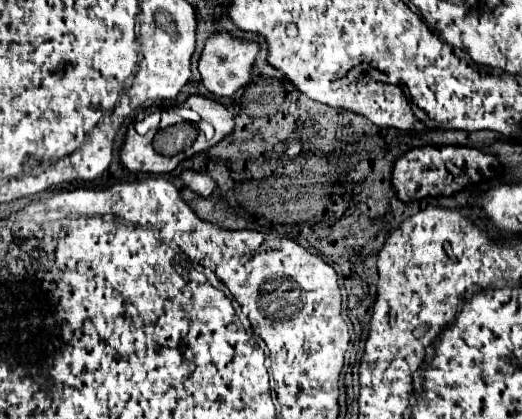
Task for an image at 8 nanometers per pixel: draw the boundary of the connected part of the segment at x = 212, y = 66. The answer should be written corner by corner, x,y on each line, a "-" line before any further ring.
216,32
212,34
212,38
206,42
198,70
202,76
202,84
206,86
206,90
214,96
232,96
238,88
242,88
252,72
254,60
258,54
258,44
256,42
242,42
232,38
228,32

